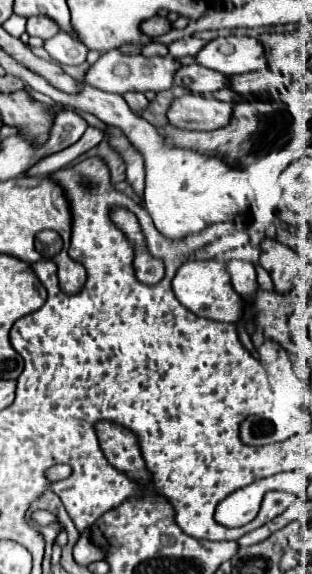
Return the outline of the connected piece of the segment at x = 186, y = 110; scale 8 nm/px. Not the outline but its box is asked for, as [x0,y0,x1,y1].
[167,95,233,131]

